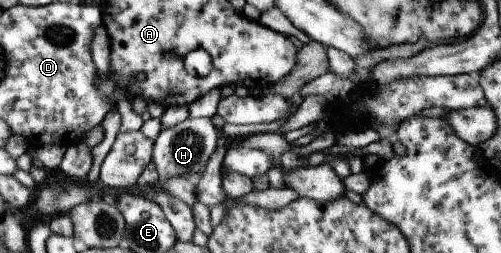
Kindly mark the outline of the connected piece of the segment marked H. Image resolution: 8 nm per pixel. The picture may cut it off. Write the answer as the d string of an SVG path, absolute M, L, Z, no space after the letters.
M202 117L186 120L169 129L163 129L154 139L154 156L152 162L159 169L160 180L173 179L173 177L193 177L202 174L208 166L213 153L219 147L221 132L213 125L211 118Z

